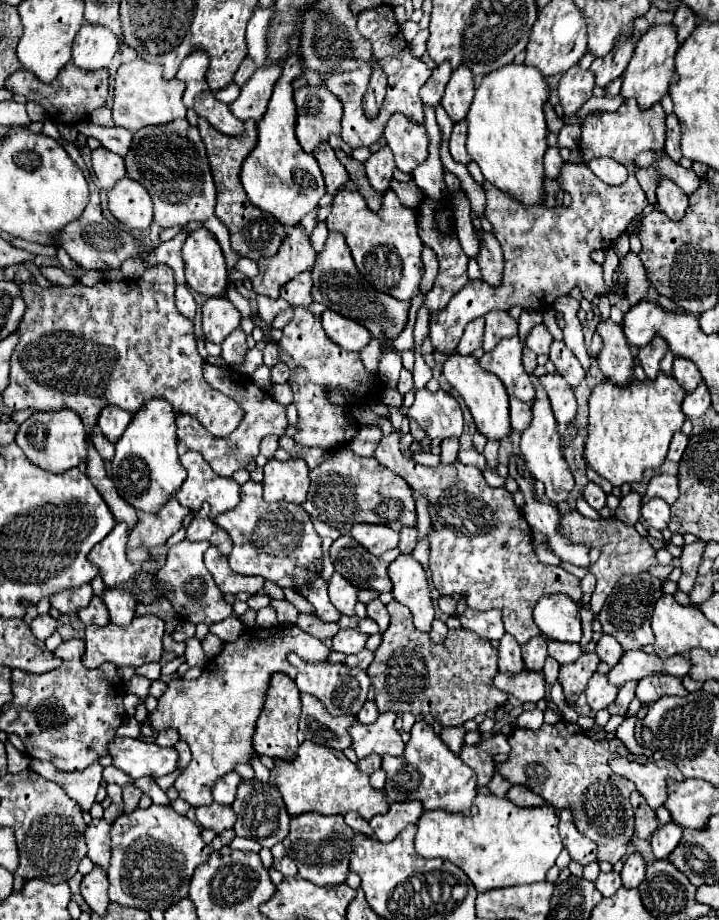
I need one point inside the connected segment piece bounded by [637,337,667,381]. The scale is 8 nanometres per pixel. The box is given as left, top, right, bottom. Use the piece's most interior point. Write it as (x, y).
(650, 356)

